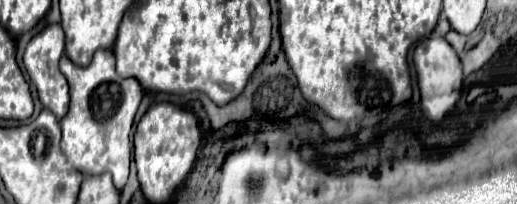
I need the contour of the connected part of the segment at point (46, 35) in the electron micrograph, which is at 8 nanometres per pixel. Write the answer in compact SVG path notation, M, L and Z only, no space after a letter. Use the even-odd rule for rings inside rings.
M50 24L42 32L38 32L28 42L26 52L24 52L24 66L28 70L30 80L38 88L40 102L44 104L44 108L52 110L58 118L64 116L64 112L68 110L68 100L70 100L70 96L68 96L68 80L58 68L58 60L60 60L62 52L64 52L64 32L62 32L60 24Z

